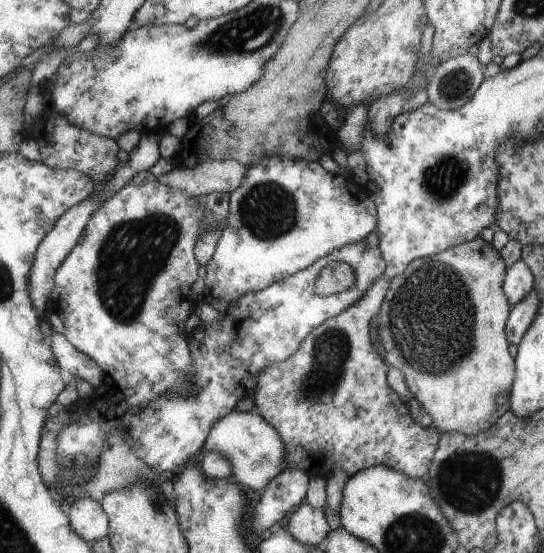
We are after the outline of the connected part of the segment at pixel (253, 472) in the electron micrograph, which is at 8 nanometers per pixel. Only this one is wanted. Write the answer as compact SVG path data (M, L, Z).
M234 412L222 418L212 428L211 434L207 437L206 443L201 453L210 453L215 451L217 453L226 454L234 464L233 480L237 483L247 486L247 488L254 488L257 490L267 490L267 487L286 470L286 442L283 440L282 434L260 413L252 412Z

